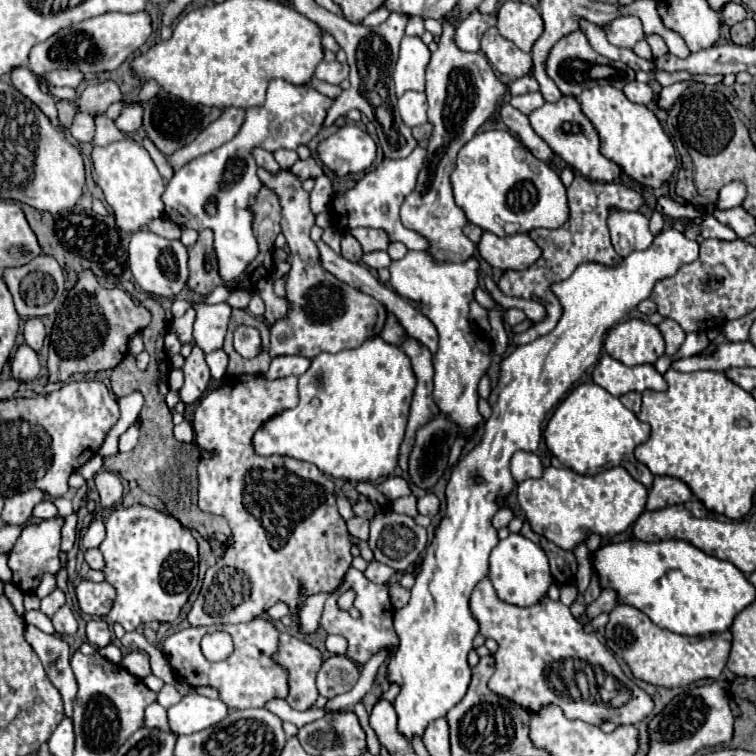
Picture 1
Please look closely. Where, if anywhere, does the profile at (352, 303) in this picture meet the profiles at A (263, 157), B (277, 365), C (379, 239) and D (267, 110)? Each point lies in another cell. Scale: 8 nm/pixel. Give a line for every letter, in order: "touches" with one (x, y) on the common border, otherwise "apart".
A: touches (269, 172)
B: touches (292, 355)
C: apart
D: touches (259, 177)

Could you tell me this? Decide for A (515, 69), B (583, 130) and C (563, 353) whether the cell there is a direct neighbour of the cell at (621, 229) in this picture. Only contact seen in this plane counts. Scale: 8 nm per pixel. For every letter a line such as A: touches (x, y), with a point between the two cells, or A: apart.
A: apart
B: apart
C: touches (640, 249)

